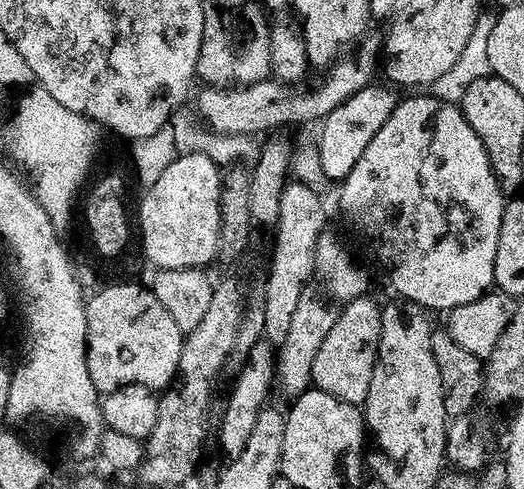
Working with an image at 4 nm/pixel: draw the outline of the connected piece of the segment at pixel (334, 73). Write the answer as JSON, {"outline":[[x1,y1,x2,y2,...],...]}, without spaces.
{"outline":[[369,37,357,46,355,57,343,56,329,66,327,77,311,93,297,93,297,88,273,79,241,87,206,87,198,97,198,113,206,120,209,130,223,135,266,135,297,121,321,122,334,108,375,80,374,68,380,65,380,41]]}

